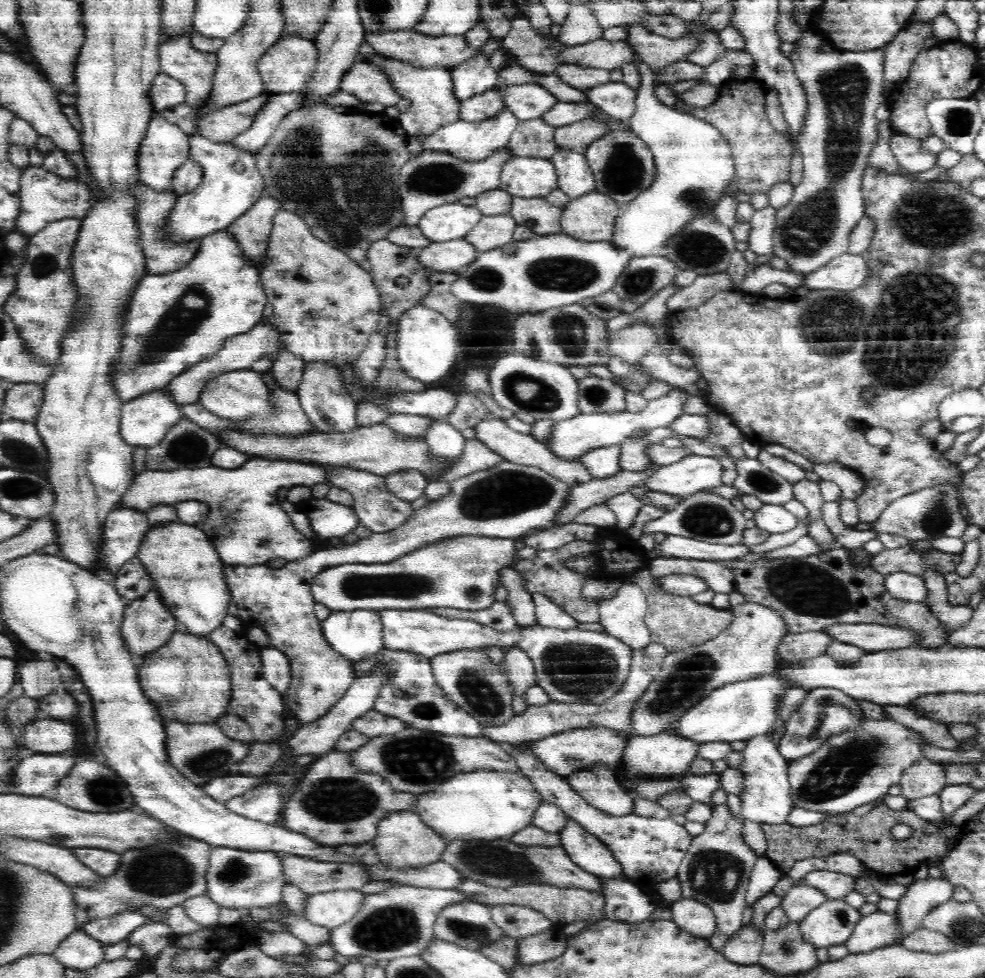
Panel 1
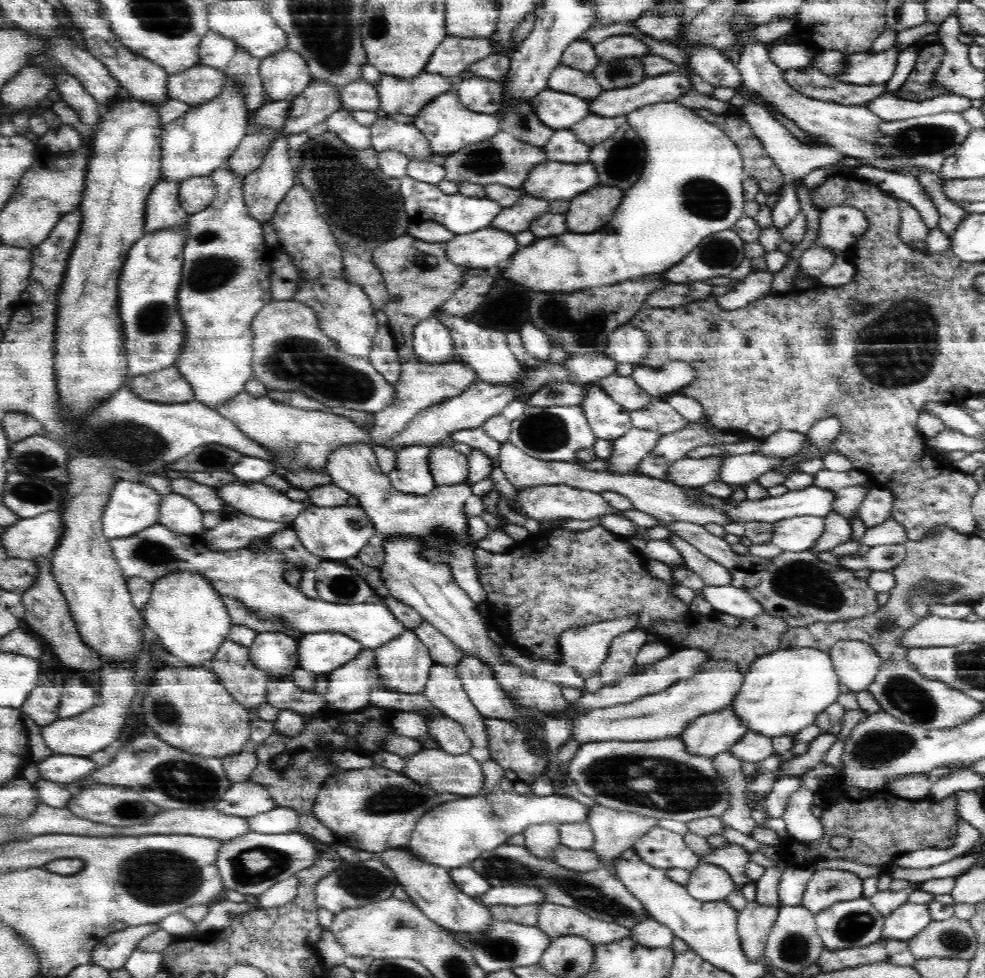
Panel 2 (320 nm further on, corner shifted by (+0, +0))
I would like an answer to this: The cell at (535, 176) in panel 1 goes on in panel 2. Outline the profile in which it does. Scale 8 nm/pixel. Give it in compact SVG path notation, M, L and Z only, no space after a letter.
M547 159L534 166L522 189L533 197L552 200L570 200L580 192L596 187L600 182L596 167L589 160L581 163L563 163Z

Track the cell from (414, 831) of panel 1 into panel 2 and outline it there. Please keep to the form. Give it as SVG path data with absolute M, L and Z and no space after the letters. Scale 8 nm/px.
M407 846L389 847L381 852L382 862L396 874L396 881L406 889L410 900L430 919L446 930L457 934L466 932L486 932L491 926L492 913L489 907L476 901L475 897L465 895L451 878L444 867L424 863L424 859L416 855Z

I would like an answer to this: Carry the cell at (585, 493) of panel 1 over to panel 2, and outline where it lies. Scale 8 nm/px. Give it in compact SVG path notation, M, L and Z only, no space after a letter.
M719 455L706 458L680 458L680 460L670 464L668 478L664 481L674 483L674 485L679 487L692 489L718 481L723 457Z

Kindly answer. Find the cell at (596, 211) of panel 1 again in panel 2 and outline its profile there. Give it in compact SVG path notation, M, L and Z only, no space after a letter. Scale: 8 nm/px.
M598 184L570 199L565 221L568 230L574 233L589 233L610 222L625 191L616 187Z

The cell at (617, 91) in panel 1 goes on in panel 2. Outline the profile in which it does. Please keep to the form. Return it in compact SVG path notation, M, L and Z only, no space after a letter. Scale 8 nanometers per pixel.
M560 64L552 70L551 76L548 77L547 88L576 94L576 96L588 100L595 99L604 92L603 87L594 80L593 76L584 74L582 70L564 66L564 64Z

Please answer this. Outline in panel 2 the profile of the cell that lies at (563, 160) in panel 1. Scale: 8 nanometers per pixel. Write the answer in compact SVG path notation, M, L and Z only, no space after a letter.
M558 129L543 146L546 158L563 163L581 163L589 160L591 147L578 140L572 129Z

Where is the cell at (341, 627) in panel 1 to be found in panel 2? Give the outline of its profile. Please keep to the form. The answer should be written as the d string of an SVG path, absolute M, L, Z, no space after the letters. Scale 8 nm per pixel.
M332 630L303 634L297 643L299 667L319 674L329 674L344 666L363 647L350 635Z

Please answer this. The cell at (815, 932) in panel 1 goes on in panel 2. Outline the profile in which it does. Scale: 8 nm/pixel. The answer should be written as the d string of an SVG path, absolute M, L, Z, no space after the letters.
M862 896L860 898L832 903L827 909L815 913L815 925L817 933L823 940L825 948L849 949L852 947L868 946L882 940L882 928L886 916L880 914L869 901Z

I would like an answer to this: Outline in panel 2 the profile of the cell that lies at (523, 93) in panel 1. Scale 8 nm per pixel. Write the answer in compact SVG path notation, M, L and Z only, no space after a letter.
M552 89L541 90L532 100L536 116L552 129L570 129L590 114L590 100Z

